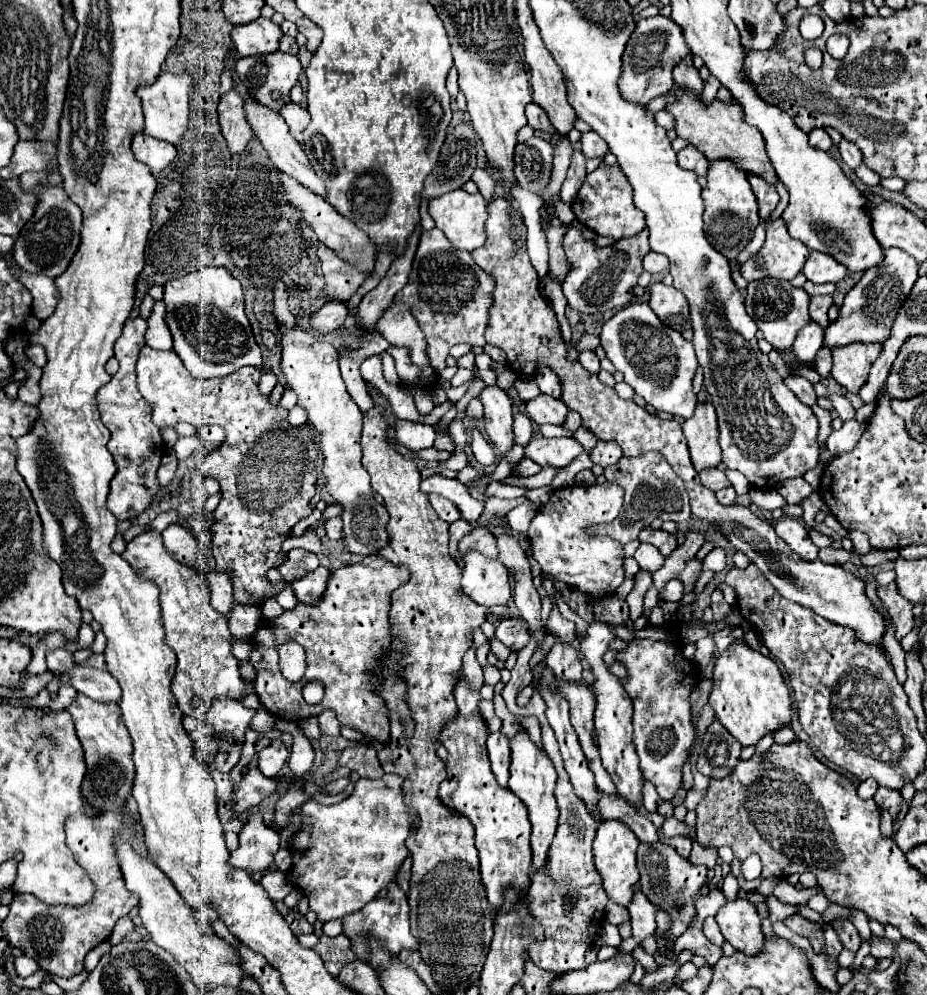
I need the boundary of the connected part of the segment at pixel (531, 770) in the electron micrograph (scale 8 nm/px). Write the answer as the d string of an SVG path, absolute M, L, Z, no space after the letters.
M524 731L518 733L514 739L510 739L510 745L512 745L512 765L510 765L508 787L528 807L528 815L532 823L532 869L544 871L548 861L548 849L552 845L552 839L558 827L558 809L554 799L556 771L550 757L530 741L528 733Z

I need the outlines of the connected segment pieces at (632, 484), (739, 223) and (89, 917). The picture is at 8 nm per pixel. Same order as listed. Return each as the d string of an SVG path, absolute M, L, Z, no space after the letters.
M644 453L642 457L622 457L618 463L606 467L604 477L612 483L618 483L624 489L624 507L620 515L608 524L592 525L587 528L587 532L597 535L608 535L622 545L636 539L638 533L650 525L656 517L662 521L674 521L682 523L690 519L690 505L686 497L686 489L682 485L682 479L670 469L668 461L660 453Z
M730 159L712 161L706 179L708 179L708 185L702 189L702 199L706 205L704 233L710 245L732 261L750 243L754 229L760 221L756 197L750 189L748 173L736 161L730 161Z
M76 813L74 817L66 819L66 837L68 847L74 853L74 859L80 865L88 865L88 877L92 879L96 891L90 903L70 907L70 905L46 905L32 895L14 893L10 903L10 913L2 923L2 929L8 935L12 947L24 951L26 957L34 959L42 971L60 975L60 977L74 977L84 969L84 957L90 949L98 943L106 941L112 935L116 921L122 915L128 915L132 907L138 905L138 895L130 893L124 885L122 871L116 859L114 839L120 835L126 823L134 819L122 817L120 813L102 813L102 817L86 817L84 813Z

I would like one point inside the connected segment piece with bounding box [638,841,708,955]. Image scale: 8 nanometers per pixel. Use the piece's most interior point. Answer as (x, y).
(672, 883)

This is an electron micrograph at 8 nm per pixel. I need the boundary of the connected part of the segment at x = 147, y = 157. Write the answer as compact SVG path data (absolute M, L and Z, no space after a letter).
M136 133L132 139L132 151L138 161L148 165L152 171L162 171L176 157L176 147L168 141L158 141L156 137L146 137Z

